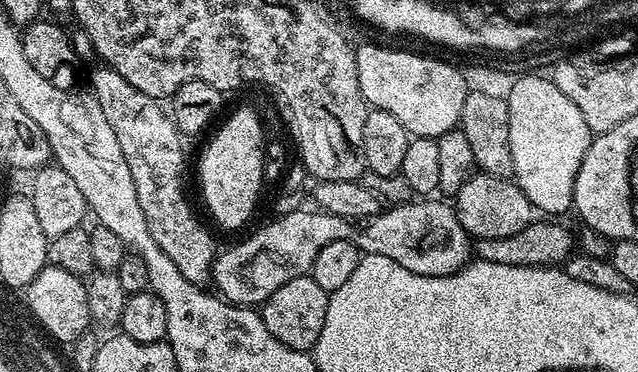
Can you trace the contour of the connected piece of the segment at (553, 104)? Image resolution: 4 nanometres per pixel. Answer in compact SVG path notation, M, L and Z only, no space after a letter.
M523 74L517 80L511 93L505 96L509 110L509 146L515 171L513 179L540 213L555 214L551 212L563 212L566 208L568 211L575 198L577 172L589 150L593 134L581 118L581 110L577 110L572 100L555 85L554 79L542 80L539 74Z

